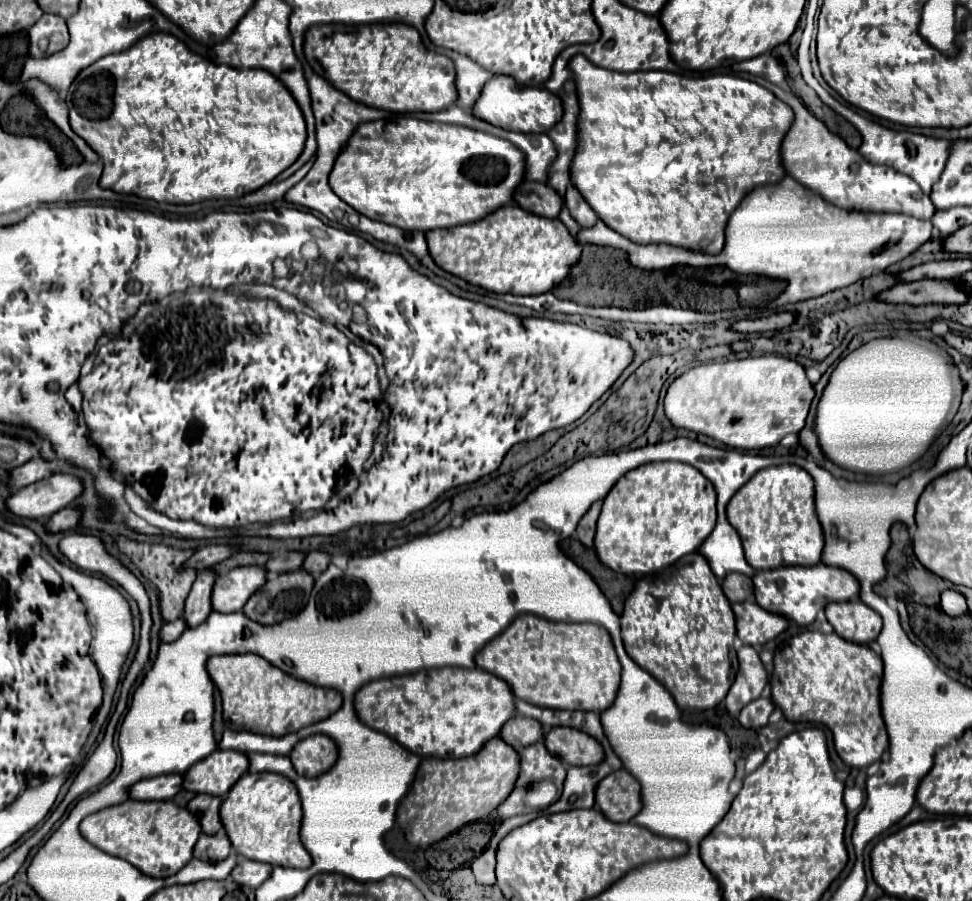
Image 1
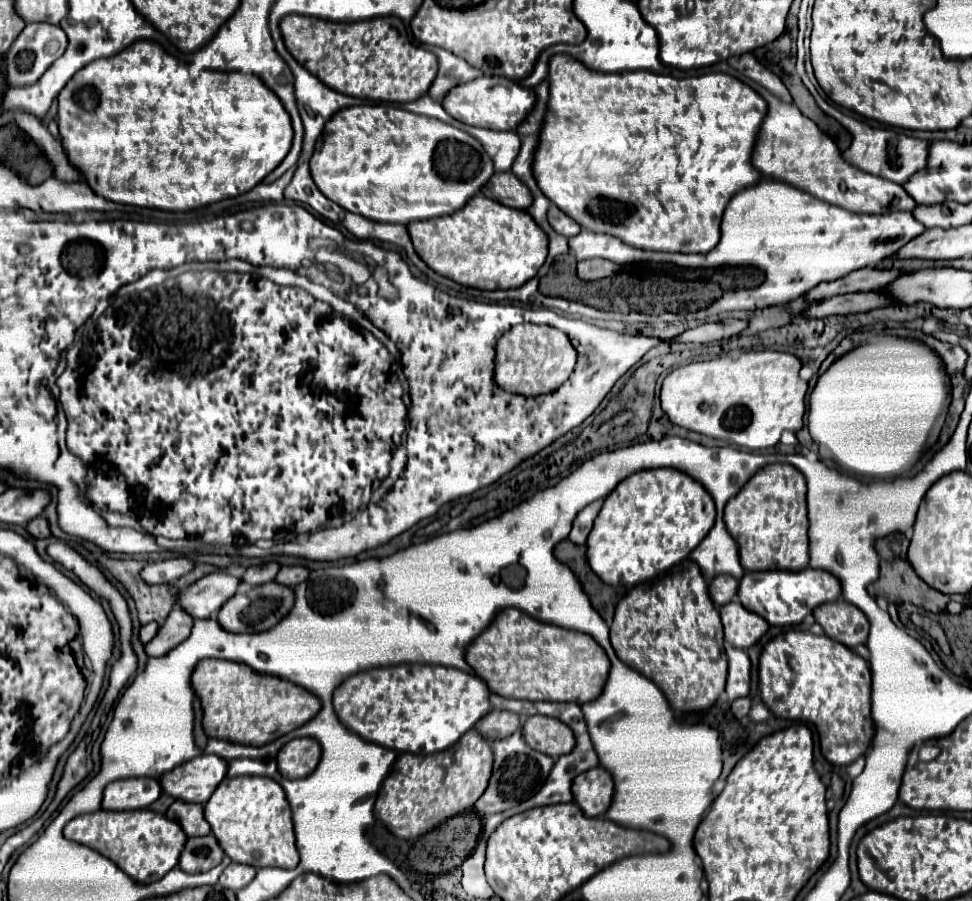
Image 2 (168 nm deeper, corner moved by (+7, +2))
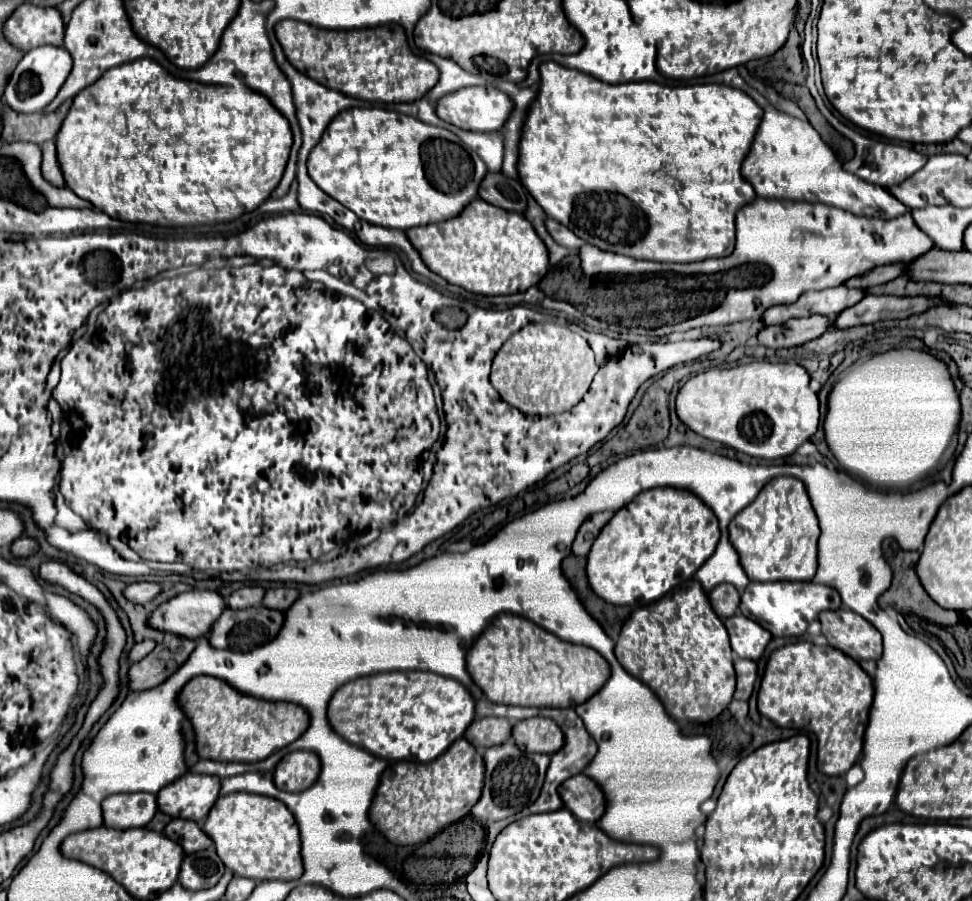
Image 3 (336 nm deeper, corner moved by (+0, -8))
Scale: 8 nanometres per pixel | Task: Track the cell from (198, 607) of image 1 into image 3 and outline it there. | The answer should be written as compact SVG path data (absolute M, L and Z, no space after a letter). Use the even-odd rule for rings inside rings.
M166 636L162 644L144 656L140 662L132 664L128 670L128 690L150 690L162 684L168 676L172 676L194 650L194 640Z

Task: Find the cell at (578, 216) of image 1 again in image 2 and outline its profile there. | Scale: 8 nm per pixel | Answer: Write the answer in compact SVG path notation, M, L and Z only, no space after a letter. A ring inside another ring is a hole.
M551 204L551 214L547 214L547 216L549 216L551 226L567 238L581 232L581 226L577 222L573 222L573 218L567 218L567 214L563 214L563 210L559 210L554 204Z

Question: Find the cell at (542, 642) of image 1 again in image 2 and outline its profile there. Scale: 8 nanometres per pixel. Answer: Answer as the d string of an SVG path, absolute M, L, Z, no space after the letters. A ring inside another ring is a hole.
M515 608L495 616L495 622L471 642L465 660L499 696L539 696L521 700L575 704L587 704L601 696L611 666L605 650L589 634L539 622Z

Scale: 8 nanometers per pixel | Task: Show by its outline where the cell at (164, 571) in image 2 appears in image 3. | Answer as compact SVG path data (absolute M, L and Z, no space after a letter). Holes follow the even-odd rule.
M134 582L130 586L124 588L124 598L130 600L132 604L146 604L150 602L156 594L160 592L160 586L158 584L152 584L152 582Z

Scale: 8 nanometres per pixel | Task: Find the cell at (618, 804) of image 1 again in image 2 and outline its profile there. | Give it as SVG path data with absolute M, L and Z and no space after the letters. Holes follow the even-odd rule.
M597 766L595 770L587 770L587 774L579 774L573 780L575 802L589 818L605 816L613 802L613 792L615 782L611 774L601 766Z

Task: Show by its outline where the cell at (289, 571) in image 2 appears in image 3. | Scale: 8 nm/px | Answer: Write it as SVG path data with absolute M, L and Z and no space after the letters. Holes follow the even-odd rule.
M274 588L264 594L262 604L270 610L286 612L296 598L298 598L298 590L294 590L294 588Z

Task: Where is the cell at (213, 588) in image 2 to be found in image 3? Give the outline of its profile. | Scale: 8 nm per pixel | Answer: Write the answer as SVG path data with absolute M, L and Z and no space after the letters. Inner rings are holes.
M188 590L182 592L174 598L170 598L168 602L160 604L156 610L152 610L148 614L148 626L160 632L168 632L168 634L176 634L176 636L184 636L184 638L200 638L206 636L214 624L214 620L218 620L218 616L222 614L222 610L226 608L224 598L218 592L212 590Z

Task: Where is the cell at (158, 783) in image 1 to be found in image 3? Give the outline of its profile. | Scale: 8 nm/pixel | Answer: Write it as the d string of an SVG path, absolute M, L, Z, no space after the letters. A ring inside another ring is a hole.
M148 792L114 794L102 802L104 826L118 830L146 826L154 818L156 810L156 796Z

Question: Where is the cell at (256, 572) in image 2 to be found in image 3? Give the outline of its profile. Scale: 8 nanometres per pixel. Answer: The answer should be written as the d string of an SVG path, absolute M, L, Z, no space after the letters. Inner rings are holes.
M244 586L228 596L226 606L234 608L234 610L244 610L244 608L258 606L262 602L262 598L264 598L264 590L260 586Z

